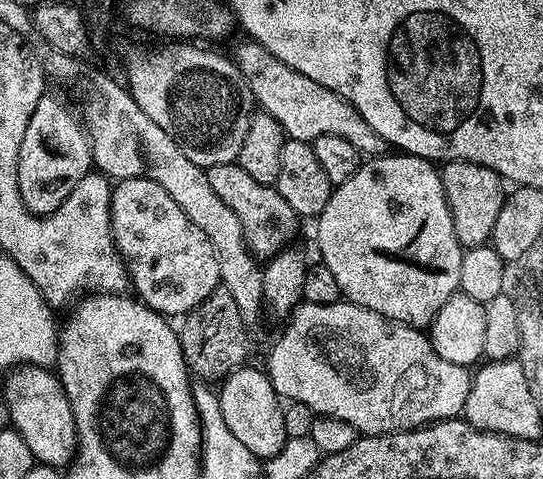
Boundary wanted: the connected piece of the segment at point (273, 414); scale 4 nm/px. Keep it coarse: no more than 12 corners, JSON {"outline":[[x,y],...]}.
{"outline":[[261,369],[230,373],[218,394],[230,432],[259,460],[289,437]]}

